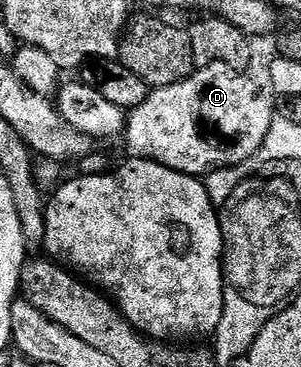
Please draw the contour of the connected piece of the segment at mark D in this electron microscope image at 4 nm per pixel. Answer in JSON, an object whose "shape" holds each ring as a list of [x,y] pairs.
{"shape":[[[225,63],[202,67],[175,85],[150,90],[147,101],[128,112],[123,132],[125,147],[130,151],[130,156],[149,159],[172,171],[194,177],[204,177],[211,169],[234,167],[236,163],[250,159],[260,149],[271,129],[275,118],[275,103],[266,95],[255,80],[248,79],[236,67],[228,67]]]}

